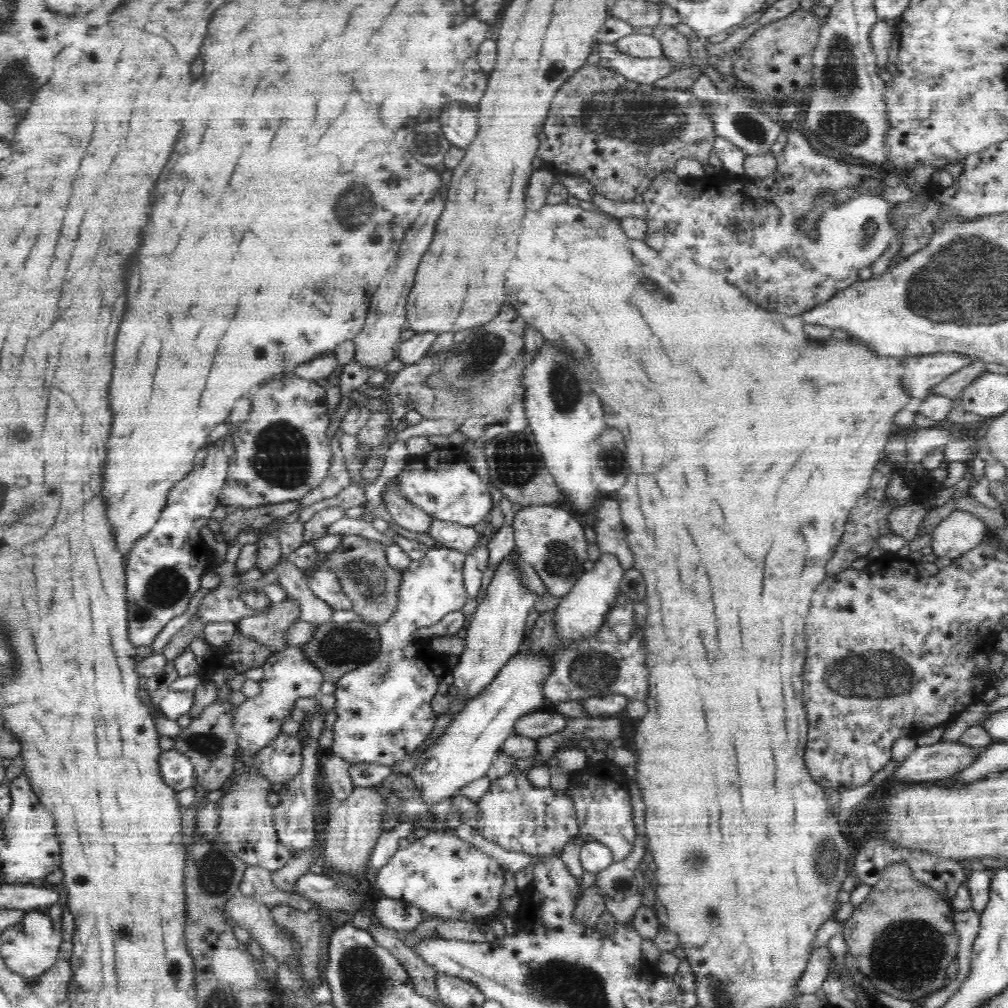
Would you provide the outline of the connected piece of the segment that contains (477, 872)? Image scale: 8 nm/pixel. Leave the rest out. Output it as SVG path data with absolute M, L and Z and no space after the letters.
M432 829L425 837L412 839L407 848L399 848L394 858L380 870L375 883L371 885L381 890L383 896L405 903L415 904L429 916L439 920L458 920L470 922L493 915L500 904L500 893L504 882L501 867L471 843L463 841L455 835L448 835L441 829Z

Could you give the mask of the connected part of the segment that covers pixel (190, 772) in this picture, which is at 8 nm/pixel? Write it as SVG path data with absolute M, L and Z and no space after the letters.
M176 748L163 752L160 756L160 769L164 781L176 792L196 787L196 767L192 759Z

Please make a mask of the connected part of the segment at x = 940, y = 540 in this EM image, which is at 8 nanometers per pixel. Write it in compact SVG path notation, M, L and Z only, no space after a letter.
M954 512L933 531L932 550L938 557L960 558L985 542L988 532L988 526L972 514Z

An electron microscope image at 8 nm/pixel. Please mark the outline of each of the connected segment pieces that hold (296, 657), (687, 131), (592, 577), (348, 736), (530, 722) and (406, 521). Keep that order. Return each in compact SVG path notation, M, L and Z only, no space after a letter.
M291 646L280 654L269 654L264 669L264 680L259 682L262 696L247 699L236 708L233 716L233 733L240 748L247 754L256 754L268 742L281 733L282 719L288 717L287 710L298 698L312 698L320 695L326 682L324 671L312 663L304 647Z
M585 62L565 80L551 100L547 119L543 123L546 139L537 148L537 157L551 162L556 169L564 169L572 176L589 180L602 198L612 202L632 202L643 196L656 178L674 175L680 160L694 160L700 166L710 164L716 135L710 121L687 90L656 90L645 84L628 80L625 76Z
M602 552L592 570L584 574L575 582L571 592L563 596L556 607L560 616L560 633L562 637L590 636L602 625L605 614L612 608L613 601L620 593L620 579L625 570L621 567L620 559L615 552Z
M432 547L428 549L428 552L425 554L423 558L420 560L410 561L410 564L402 571L401 576L401 586L398 590L398 604L396 610L392 613L392 616L385 622L382 622L378 628L378 633L380 633L380 639L382 639L382 648L380 648L380 656L376 656L370 662L370 664L366 663L360 667L358 667L354 672L348 672L336 682L336 690L334 692L336 698L336 712L337 712L337 720L333 725L335 734L334 734L334 742L332 744L331 751L334 753L338 753L338 755L343 756L344 759L352 761L353 763L359 762L373 762L378 764L383 764L386 766L394 766L394 764L398 764L398 762L402 762L408 754L414 752L414 750L427 739L428 735L431 733L435 726L435 722L437 720L437 715L433 713L430 707L430 700L434 694L437 693L437 686L441 682L443 676L446 674L446 670L442 670L440 666L438 666L438 660L434 662L434 658L436 658L436 654L429 652L428 654L420 654L419 646L428 646L427 643L422 639L414 638L412 633L416 628L424 628L428 626L432 626L436 624L445 614L448 612L452 612L455 610L461 610L462 607L468 601L466 597L466 590L463 582L463 564L465 561L466 553L451 549L448 547L437 548Z
M530 712L522 715L513 724L513 735L536 740L562 730L566 723L567 718L558 712Z
M399 476L384 482L382 501L396 525L414 533L428 532L431 517L404 495Z

